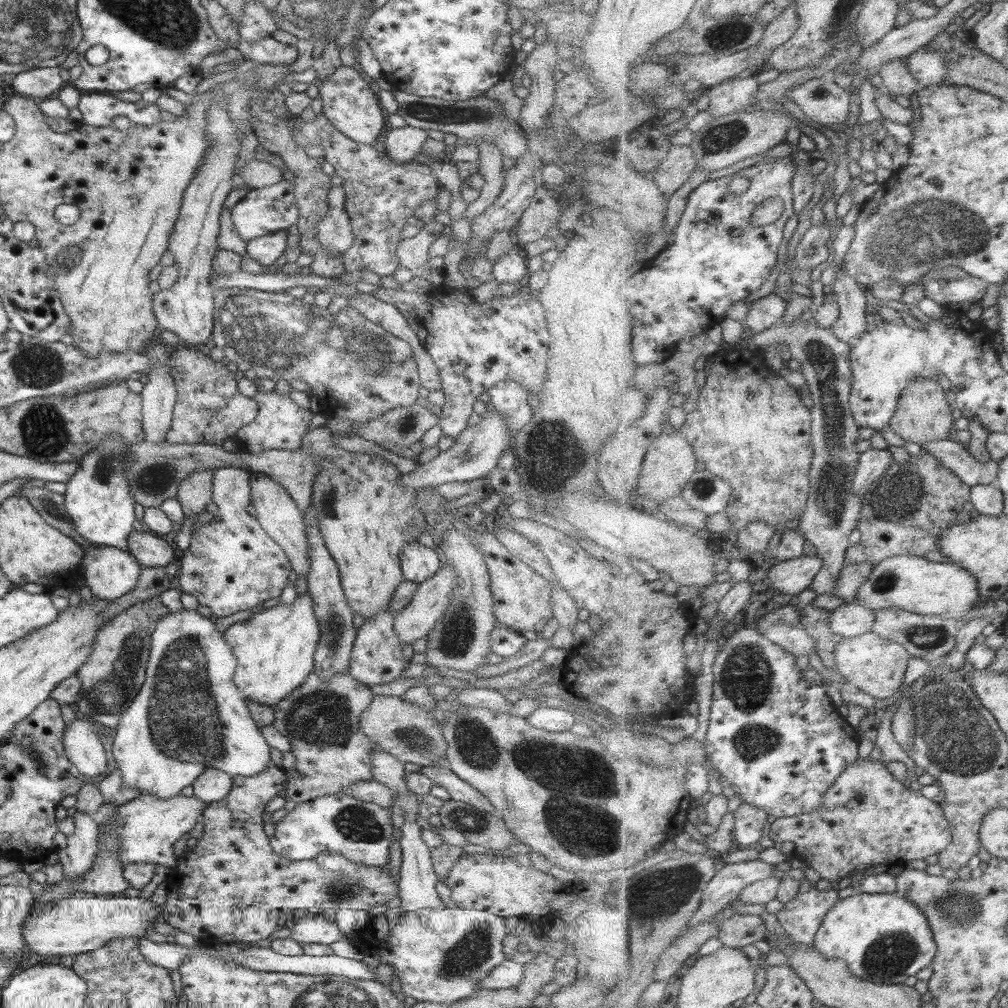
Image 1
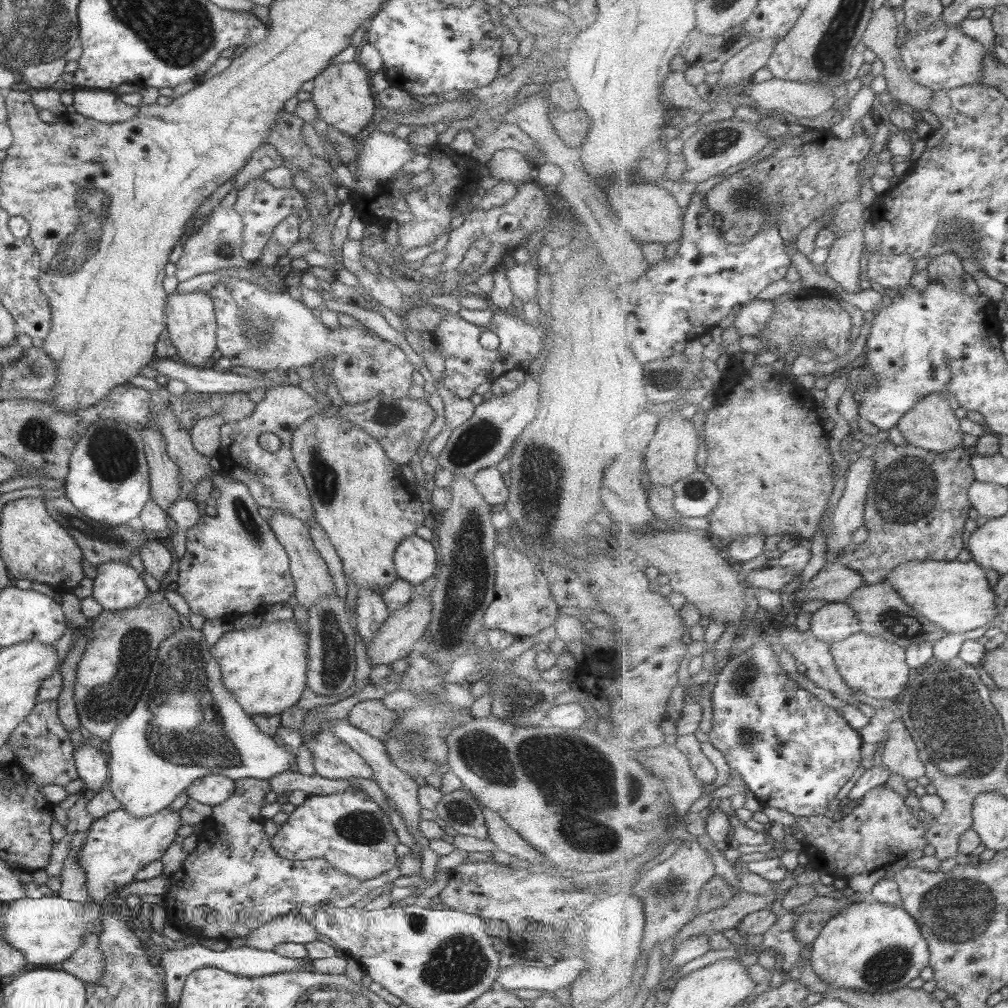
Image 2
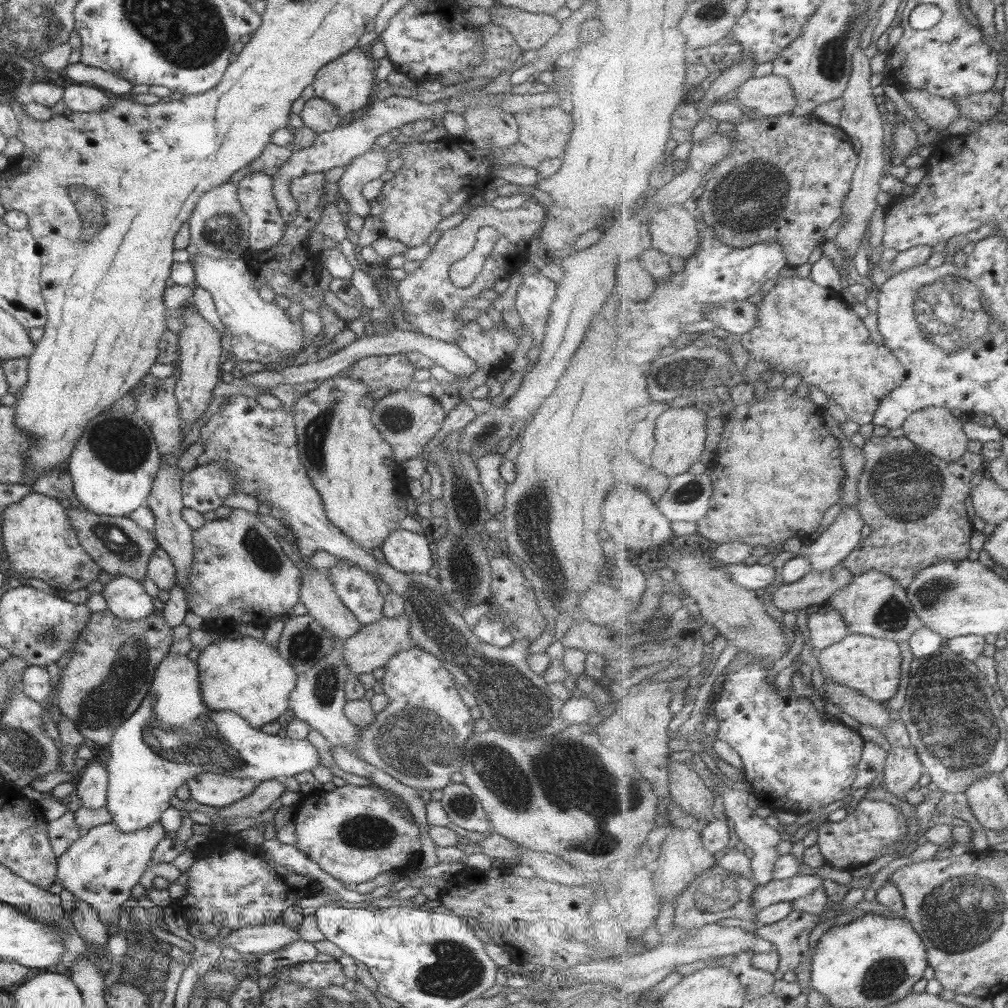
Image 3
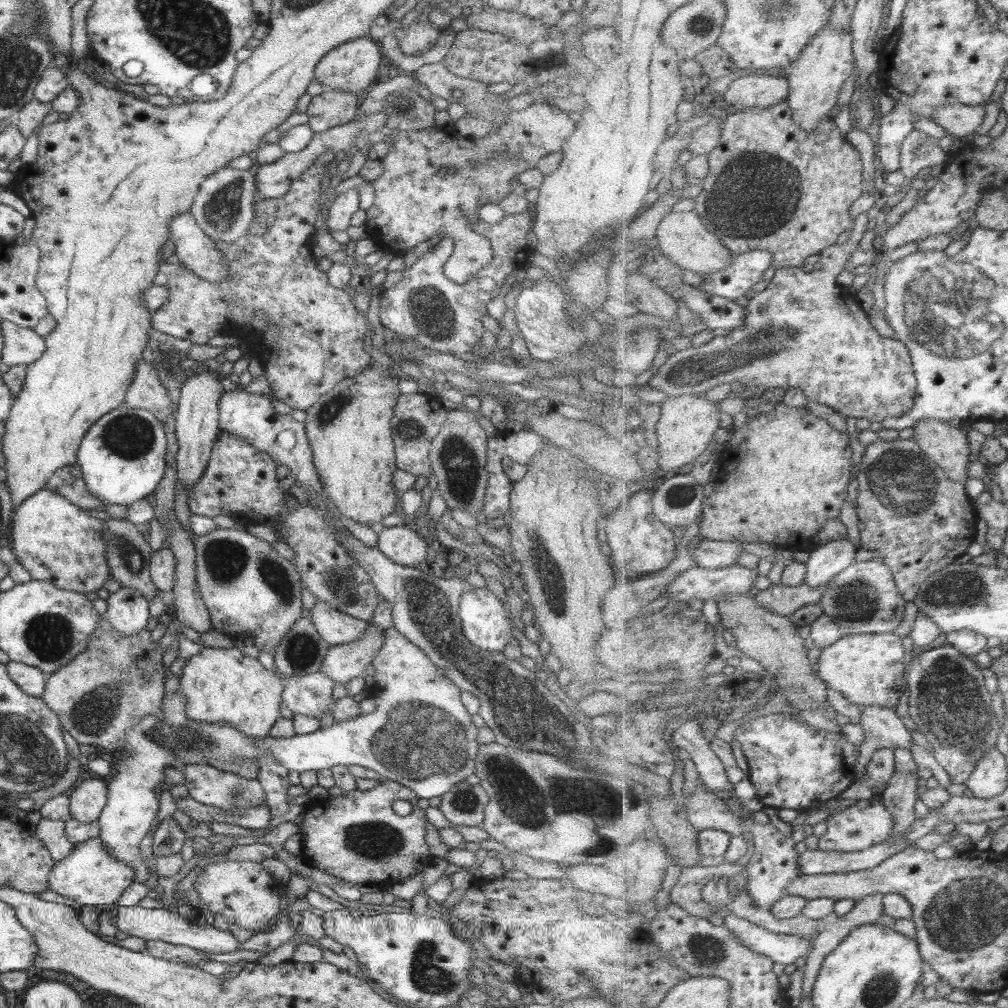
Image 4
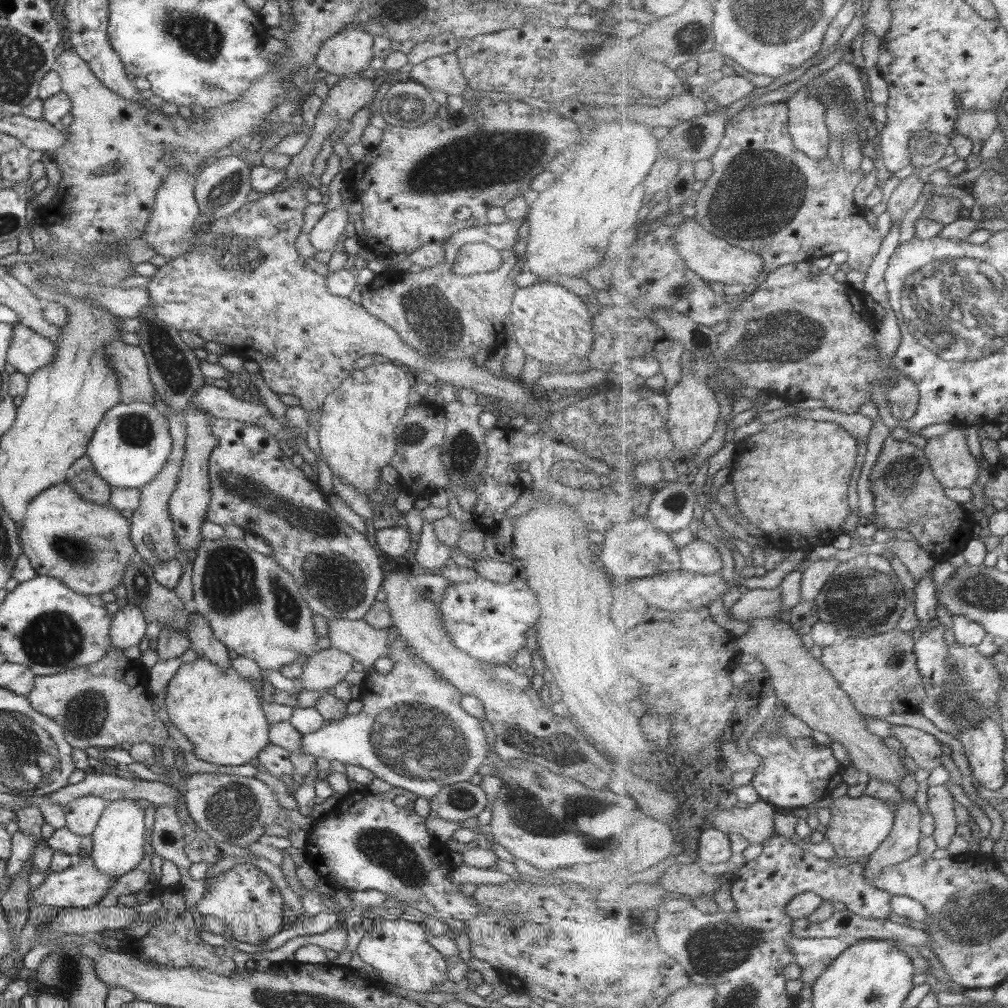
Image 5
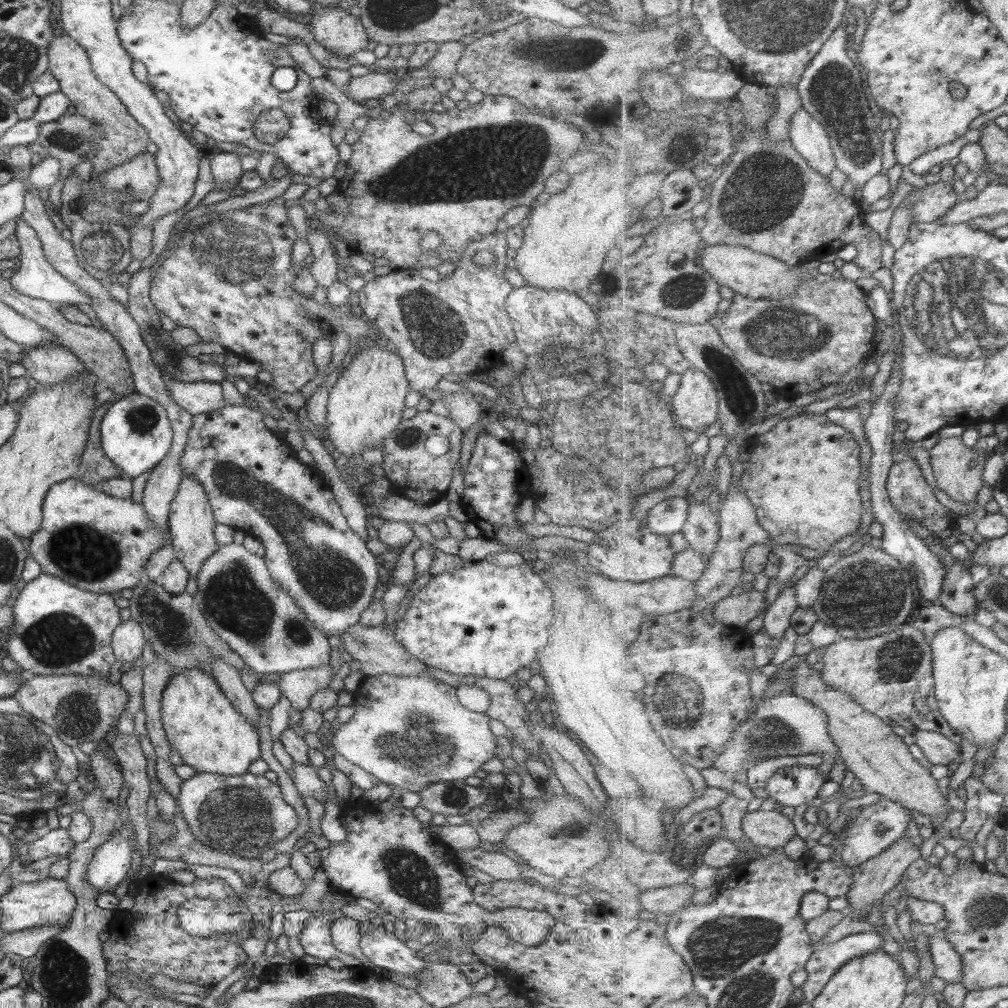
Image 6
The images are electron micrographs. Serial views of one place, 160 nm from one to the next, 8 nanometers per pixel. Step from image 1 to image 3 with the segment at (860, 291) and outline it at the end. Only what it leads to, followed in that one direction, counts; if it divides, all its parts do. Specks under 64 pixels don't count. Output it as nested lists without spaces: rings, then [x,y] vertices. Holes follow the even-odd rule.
[[[859,48],[853,57],[852,75],[850,76],[848,90],[842,96],[844,106],[838,125],[845,132],[848,132],[849,136],[858,138],[861,142],[860,162],[854,172],[852,191],[849,192],[847,200],[844,202],[844,216],[846,216],[848,221],[840,228],[833,240],[839,248],[842,248],[842,254],[844,254],[846,260],[853,260],[853,256],[859,250],[859,242],[865,240],[868,234],[867,226],[869,226],[869,220],[871,220],[873,212],[879,208],[877,196],[882,191],[880,182],[888,169],[888,163],[885,160],[885,152],[887,151],[885,148],[885,126],[883,126],[885,116],[881,115],[879,106],[875,102],[873,86],[869,82],[871,76],[873,76],[873,72],[871,72],[869,58]]]

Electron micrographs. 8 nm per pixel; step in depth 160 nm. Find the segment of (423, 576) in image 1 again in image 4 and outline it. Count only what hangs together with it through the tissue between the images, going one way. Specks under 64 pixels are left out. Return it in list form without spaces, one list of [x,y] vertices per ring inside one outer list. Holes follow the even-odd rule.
[[[405,526],[379,527],[376,549],[382,552],[393,564],[412,567],[426,562],[427,545],[413,530]]]

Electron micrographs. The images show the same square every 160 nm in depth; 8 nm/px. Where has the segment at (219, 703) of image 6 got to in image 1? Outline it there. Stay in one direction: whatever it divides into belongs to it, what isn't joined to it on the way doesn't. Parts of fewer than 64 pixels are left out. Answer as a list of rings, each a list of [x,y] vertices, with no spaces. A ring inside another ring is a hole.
[[[308,593],[301,594],[291,604],[277,603],[251,614],[244,621],[230,624],[222,632],[237,659],[232,681],[243,694],[244,700],[272,707],[305,680],[314,668],[313,653],[320,637],[314,614],[311,596]]]

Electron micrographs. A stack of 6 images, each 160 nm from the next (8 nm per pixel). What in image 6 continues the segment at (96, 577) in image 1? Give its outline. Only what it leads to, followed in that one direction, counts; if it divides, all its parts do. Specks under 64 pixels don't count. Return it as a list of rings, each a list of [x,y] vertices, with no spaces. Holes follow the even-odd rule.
[[[131,618],[121,621],[110,636],[110,645],[116,658],[128,666],[141,656],[146,632]]]

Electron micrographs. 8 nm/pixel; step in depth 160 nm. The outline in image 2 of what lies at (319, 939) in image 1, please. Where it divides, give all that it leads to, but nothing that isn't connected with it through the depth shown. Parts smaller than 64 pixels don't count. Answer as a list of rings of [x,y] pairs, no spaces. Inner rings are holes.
[[[290,912],[267,922],[263,927],[253,930],[245,939],[245,946],[253,950],[269,951],[273,946],[285,942],[305,945],[314,942],[317,932],[311,926],[311,920],[304,915]]]

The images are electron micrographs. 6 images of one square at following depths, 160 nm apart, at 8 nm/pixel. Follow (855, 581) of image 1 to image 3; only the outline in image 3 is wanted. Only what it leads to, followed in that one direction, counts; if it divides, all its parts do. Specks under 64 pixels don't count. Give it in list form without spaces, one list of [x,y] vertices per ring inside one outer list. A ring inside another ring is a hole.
[[[838,564],[829,570],[813,569],[801,580],[775,586],[769,601],[778,610],[789,612],[807,609],[807,606],[828,604],[829,599],[847,585],[851,585],[854,574],[844,564]]]

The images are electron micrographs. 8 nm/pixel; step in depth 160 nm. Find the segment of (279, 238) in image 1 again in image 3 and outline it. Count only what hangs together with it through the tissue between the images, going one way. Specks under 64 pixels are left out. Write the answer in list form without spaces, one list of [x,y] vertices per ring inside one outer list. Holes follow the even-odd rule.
[[[391,95],[383,100],[371,101],[371,106],[367,112],[360,118],[352,120],[349,124],[342,127],[337,126],[329,132],[316,134],[315,142],[309,148],[292,152],[281,166],[277,166],[274,171],[270,172],[272,174],[273,198],[277,203],[281,218],[287,224],[287,222],[291,222],[294,219],[294,216],[298,215],[298,202],[291,196],[288,189],[288,182],[291,178],[314,172],[324,173],[329,168],[345,166],[351,162],[352,158],[367,152],[368,149],[375,146],[379,137],[388,130],[393,128],[399,129],[401,126],[422,119],[431,121],[433,119],[441,119],[445,113],[462,115],[463,111],[465,111],[463,104],[464,102],[459,97],[449,97],[447,102],[434,101],[429,104],[423,104],[409,97]]]

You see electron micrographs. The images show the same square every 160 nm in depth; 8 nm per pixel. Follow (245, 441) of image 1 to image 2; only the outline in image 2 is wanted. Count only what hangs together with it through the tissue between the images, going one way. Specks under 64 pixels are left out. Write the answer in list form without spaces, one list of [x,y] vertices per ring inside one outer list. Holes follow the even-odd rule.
[[[298,385],[267,387],[263,398],[255,403],[254,411],[247,418],[221,425],[219,450],[215,455],[219,460],[220,471],[227,474],[231,480],[241,482],[248,489],[249,496],[257,507],[289,512],[305,526],[309,526],[309,522],[315,522],[315,517],[307,488],[291,456],[290,445],[293,431],[319,411],[319,404]],[[264,432],[278,436],[281,446],[276,452],[265,452],[258,446],[257,438]]]

